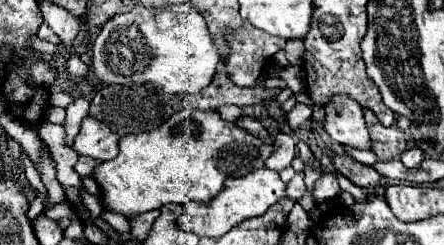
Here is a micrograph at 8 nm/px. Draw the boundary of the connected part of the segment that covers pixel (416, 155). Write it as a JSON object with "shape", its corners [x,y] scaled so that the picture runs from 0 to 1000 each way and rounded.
{"shape":[[[928,600],[928,608],[919,608],[919,616],[910,616],[905,624],[905,665],[910,665],[910,682],[919,682],[919,690],[932,690],[932,682],[941,682],[946,673],[946,657],[955,649],[955,633],[950,633],[950,616],[941,608],[941,600]]]}

